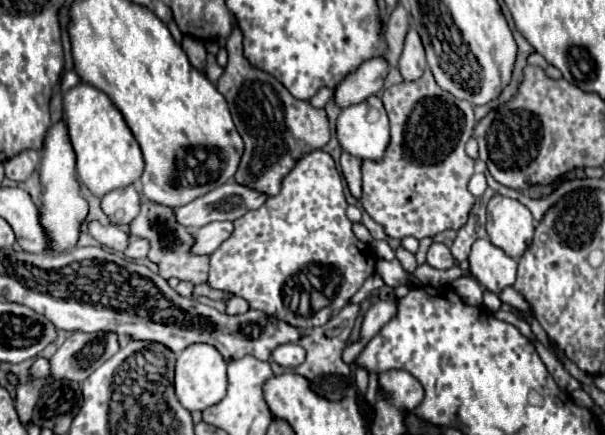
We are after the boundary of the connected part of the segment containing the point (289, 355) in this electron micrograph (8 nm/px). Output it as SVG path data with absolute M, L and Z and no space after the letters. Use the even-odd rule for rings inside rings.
M283 343L283 345L273 349L271 359L275 363L279 363L281 367L285 367L285 369L297 367L297 365L301 365L305 361L305 349L301 345L297 345L297 343Z

